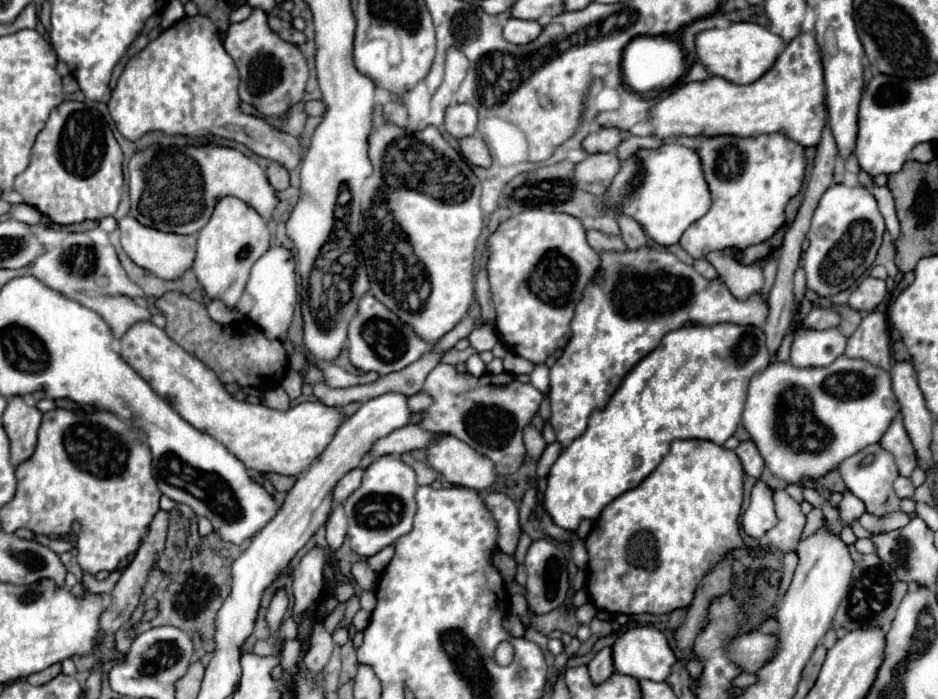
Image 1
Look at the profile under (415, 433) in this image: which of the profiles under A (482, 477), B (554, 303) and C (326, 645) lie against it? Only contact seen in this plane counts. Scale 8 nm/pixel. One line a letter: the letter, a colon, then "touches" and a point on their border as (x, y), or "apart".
A: touches (431, 441)
B: apart
C: apart

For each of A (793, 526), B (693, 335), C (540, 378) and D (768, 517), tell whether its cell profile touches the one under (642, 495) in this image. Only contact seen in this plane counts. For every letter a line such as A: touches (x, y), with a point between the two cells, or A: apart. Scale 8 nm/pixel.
A: touches (773, 545)
B: touches (656, 467)
C: apart
D: touches (740, 514)

